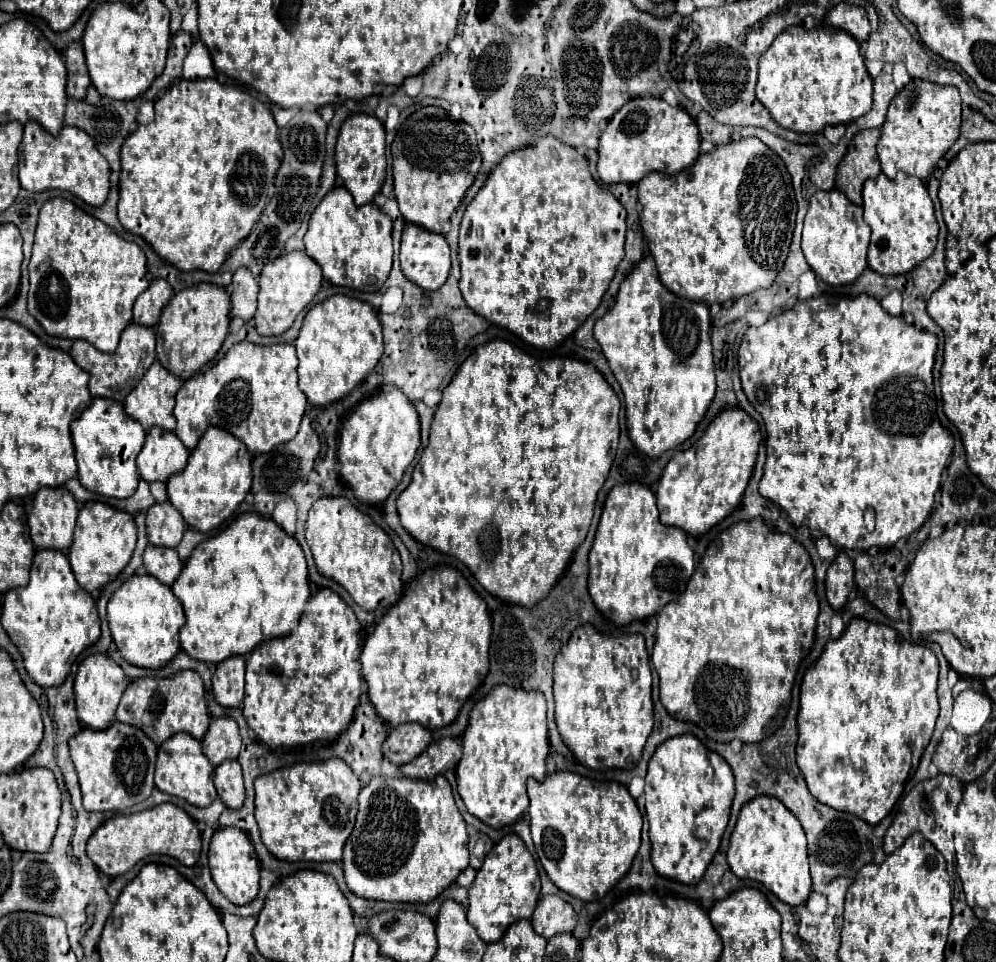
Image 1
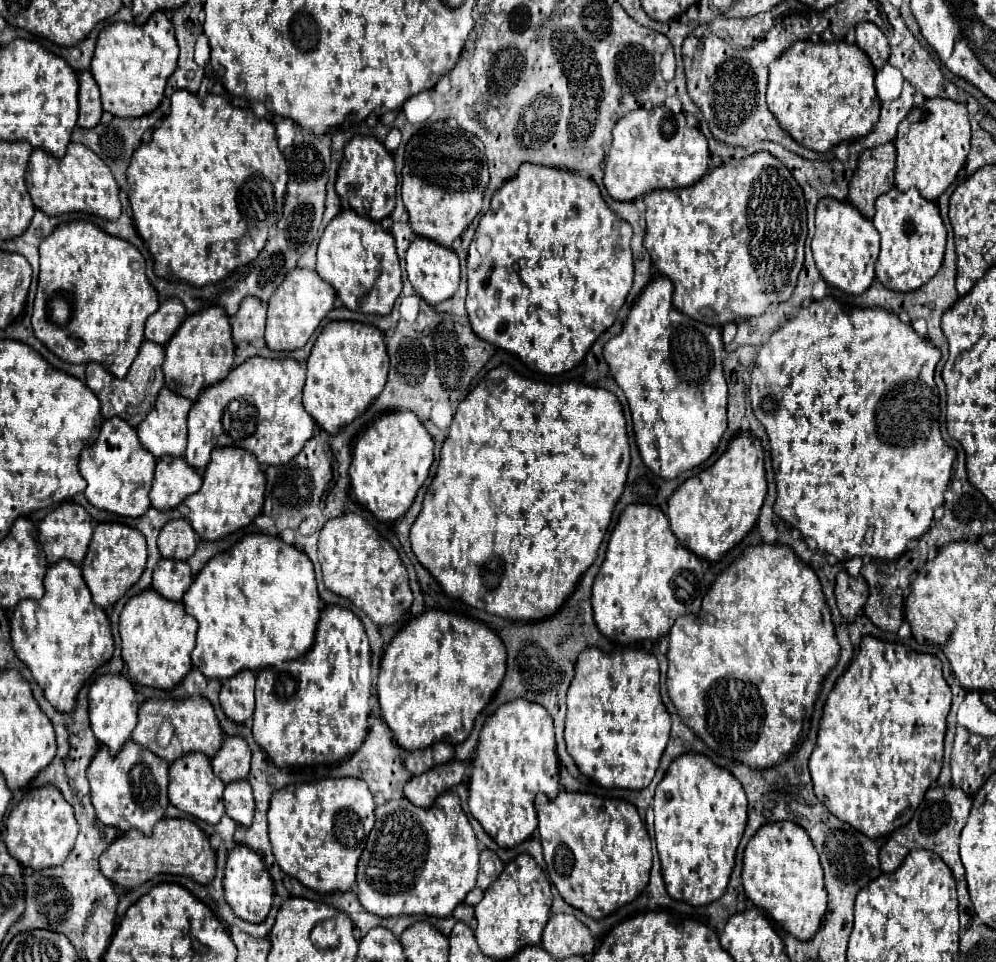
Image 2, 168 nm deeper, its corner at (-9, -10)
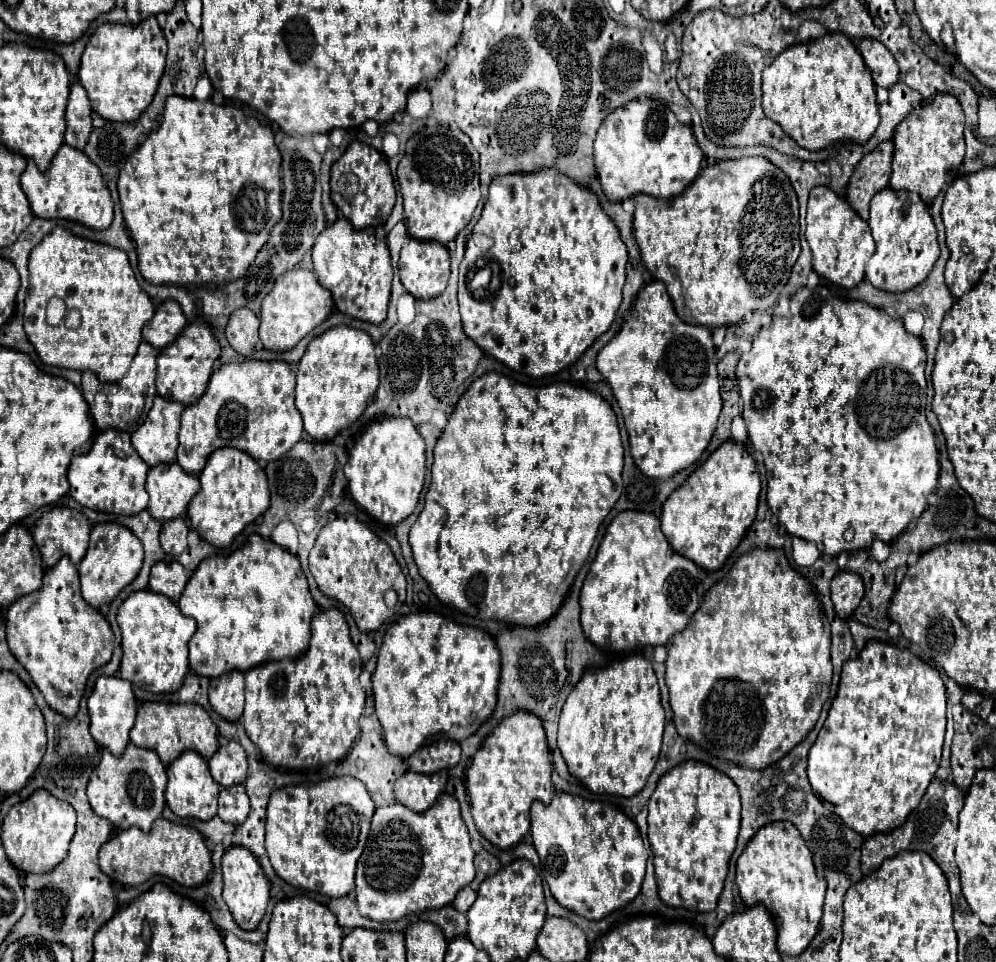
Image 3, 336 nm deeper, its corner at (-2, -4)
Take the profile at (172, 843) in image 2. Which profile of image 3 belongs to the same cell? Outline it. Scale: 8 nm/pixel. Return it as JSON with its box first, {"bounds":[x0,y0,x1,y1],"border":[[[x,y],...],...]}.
{"bounds":[100,817,214,887],"border":[[[162,817],[154,821],[150,833],[130,827],[128,831],[116,833],[100,849],[100,869],[122,885],[142,885],[152,875],[164,875],[178,881],[180,885],[198,887],[208,881],[212,867],[214,865],[206,841],[194,827],[178,825]]]}

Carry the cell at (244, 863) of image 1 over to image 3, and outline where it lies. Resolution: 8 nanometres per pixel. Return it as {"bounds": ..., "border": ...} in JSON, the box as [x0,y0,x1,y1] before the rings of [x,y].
{"bounds":[222,847,270,931],"border":[[[230,847],[222,857],[222,875],[224,875],[224,901],[244,931],[254,931],[266,913],[266,905],[270,901],[270,881],[264,875],[264,869],[256,861],[254,853],[246,847]]]}

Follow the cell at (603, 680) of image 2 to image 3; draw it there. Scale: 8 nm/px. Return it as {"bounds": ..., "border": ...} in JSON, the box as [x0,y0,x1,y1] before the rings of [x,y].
{"bounds":[558,653,664,797],"border":[[[632,653],[608,667],[588,669],[580,683],[570,691],[558,729],[558,749],[568,765],[568,771],[580,779],[594,793],[612,793],[620,797],[632,797],[640,793],[646,785],[646,779],[656,767],[664,733],[664,709],[660,703],[658,681],[652,669],[652,663],[640,655]]]}

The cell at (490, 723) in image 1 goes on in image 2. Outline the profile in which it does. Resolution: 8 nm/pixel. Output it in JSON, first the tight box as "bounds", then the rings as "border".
{"bounds":[469,699,559,847],"border":[[[515,699],[487,717],[479,733],[469,781],[469,811],[499,847],[515,847],[537,829],[533,807],[537,793],[545,793],[549,799],[555,799],[559,793],[553,719],[543,705]]]}

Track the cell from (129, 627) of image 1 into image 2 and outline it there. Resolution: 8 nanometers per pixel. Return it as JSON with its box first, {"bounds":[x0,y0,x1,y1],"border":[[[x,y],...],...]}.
{"bounds":[119,589,197,689],"border":[[[155,589],[141,591],[139,595],[131,597],[119,617],[119,633],[121,633],[121,645],[123,645],[123,661],[129,667],[129,675],[147,687],[157,687],[157,689],[171,689],[187,671],[191,669],[191,651],[195,645],[195,635],[197,635],[197,621],[185,611],[183,603],[175,603],[159,595]]]}

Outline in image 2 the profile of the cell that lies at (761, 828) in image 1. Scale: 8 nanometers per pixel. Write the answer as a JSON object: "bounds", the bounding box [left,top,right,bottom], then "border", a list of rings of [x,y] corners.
{"bounds":[743,823,827,941],"border":[[[767,823],[749,839],[743,853],[743,887],[757,907],[769,911],[781,929],[795,937],[803,941],[811,939],[821,927],[827,907],[823,869],[809,835],[801,827],[795,827],[795,823]]]}

